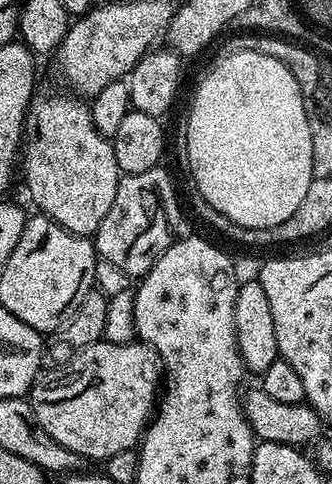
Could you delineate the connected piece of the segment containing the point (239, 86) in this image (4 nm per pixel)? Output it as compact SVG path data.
M237 50L224 53L224 58L204 76L195 90L195 99L191 102L191 115L187 118L187 162L191 165L191 174L195 177L198 197L204 198L220 219L228 218L231 222L243 226L244 231L264 230L277 224L285 224L297 208L301 208L301 200L305 200L305 192L309 192L309 184L315 177L313 172L313 140L309 132L309 120L305 116L305 104L301 96L301 86L293 76L293 72L281 60L273 56L265 56L256 50Z

